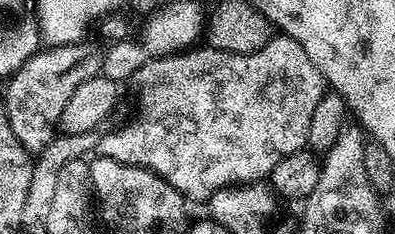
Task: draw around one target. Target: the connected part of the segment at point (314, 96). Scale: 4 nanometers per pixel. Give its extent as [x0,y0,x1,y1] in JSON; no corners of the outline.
[99,34,326,201]

